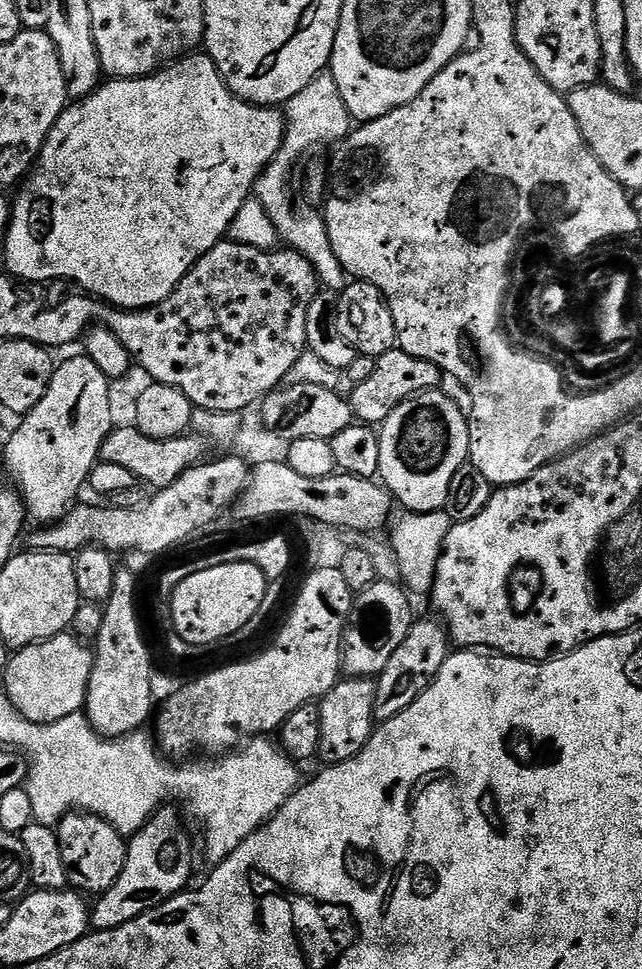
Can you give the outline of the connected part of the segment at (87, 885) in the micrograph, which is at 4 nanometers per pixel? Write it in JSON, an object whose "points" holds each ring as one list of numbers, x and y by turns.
{"points":[[67,812,60,823,55,825,58,846,62,846,62,866,66,866,69,885,81,894,96,892,102,894,118,882,118,874,126,866,128,845,110,822,92,812]]}

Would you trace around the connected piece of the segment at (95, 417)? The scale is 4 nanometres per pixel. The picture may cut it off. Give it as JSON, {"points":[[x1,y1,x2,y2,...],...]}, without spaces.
{"points":[[77,354,73,360,68,360,65,364,57,363,50,378,50,386,46,394,42,394,42,402,38,402,34,410,23,413,21,420,24,421,9,438,8,445,4,448,4,464,9,472,7,475,19,488,27,515,31,519,33,516,37,520,37,525,47,526,62,519,69,508,77,503,76,495,82,490,85,491,92,467,100,460,102,442,112,433,114,427,112,392,108,387,108,376,102,374,98,366,94,366,89,356]]}

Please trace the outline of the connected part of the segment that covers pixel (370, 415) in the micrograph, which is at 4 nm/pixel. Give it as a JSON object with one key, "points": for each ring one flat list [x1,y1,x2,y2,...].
{"points":[[399,346,390,349,386,354,376,357,376,369,366,382,355,385,351,389,350,403,353,417,361,424,379,426,409,396,416,396,419,392,430,392,441,387,442,373,434,362,426,362,422,358,414,358,406,354]]}

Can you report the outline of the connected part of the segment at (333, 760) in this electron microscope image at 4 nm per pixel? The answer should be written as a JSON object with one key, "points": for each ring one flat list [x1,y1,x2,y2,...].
{"points":[[344,678,332,687,324,699,319,701,320,709,320,751,319,759,324,759,325,765,341,764,354,758,370,742,372,733,378,721,374,714,374,698,376,697,376,680,372,678]]}

